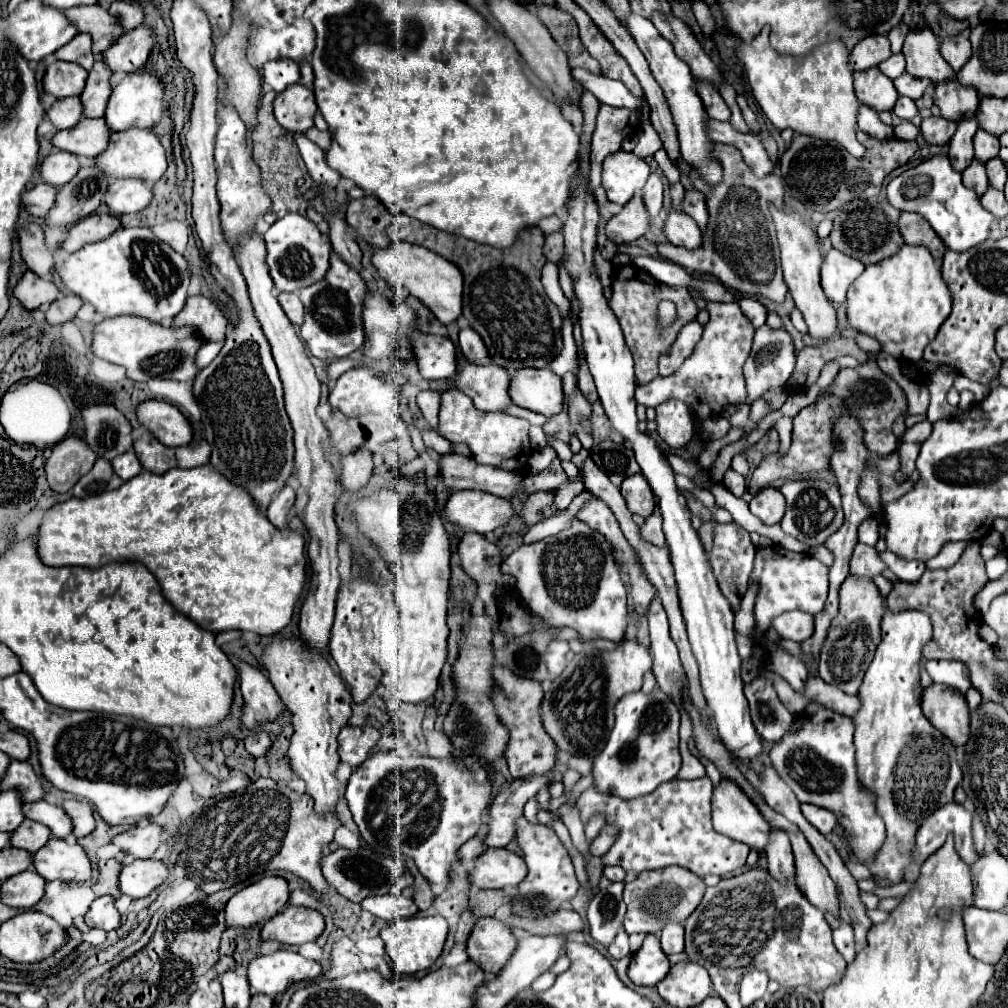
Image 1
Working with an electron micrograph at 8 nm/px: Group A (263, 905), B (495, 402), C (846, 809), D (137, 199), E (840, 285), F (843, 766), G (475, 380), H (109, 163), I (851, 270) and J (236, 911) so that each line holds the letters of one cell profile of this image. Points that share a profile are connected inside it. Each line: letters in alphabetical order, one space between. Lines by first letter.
A J
B G
C F
D
E I
H

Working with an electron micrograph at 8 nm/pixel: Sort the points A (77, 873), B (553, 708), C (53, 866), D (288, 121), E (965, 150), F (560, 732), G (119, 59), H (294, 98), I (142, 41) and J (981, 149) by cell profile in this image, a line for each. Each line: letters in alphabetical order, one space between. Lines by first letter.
A C
B F
D H
E
G I
J

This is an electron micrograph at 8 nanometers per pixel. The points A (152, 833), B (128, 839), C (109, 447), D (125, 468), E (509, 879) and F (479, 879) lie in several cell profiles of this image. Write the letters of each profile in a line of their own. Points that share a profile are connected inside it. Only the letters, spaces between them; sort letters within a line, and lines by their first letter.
A B
C
D
E F

